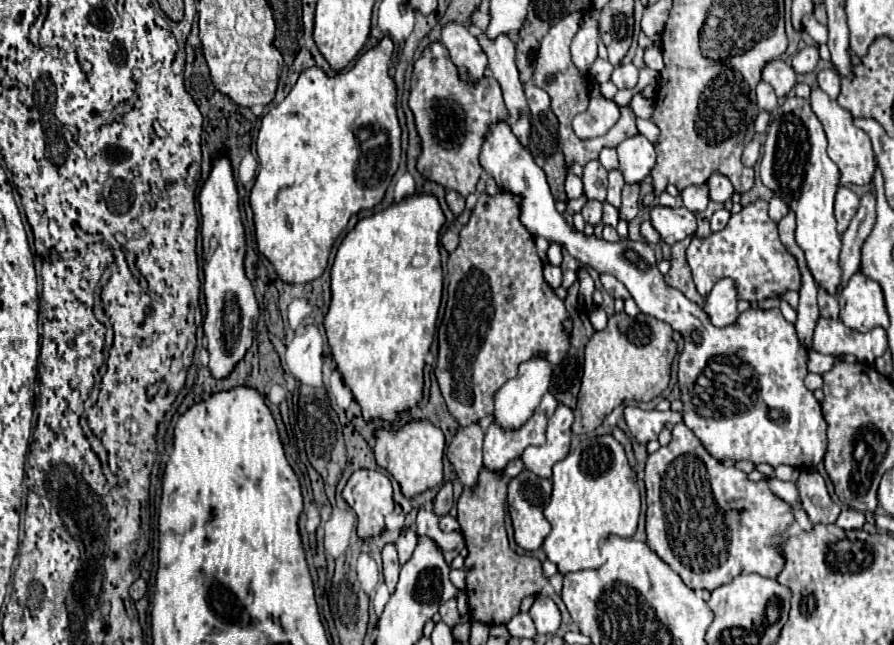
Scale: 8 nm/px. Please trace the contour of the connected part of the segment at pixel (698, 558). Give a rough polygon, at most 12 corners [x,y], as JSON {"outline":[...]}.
{"outline":[[678,423],[648,547],[694,591],[776,579],[792,509]]}

